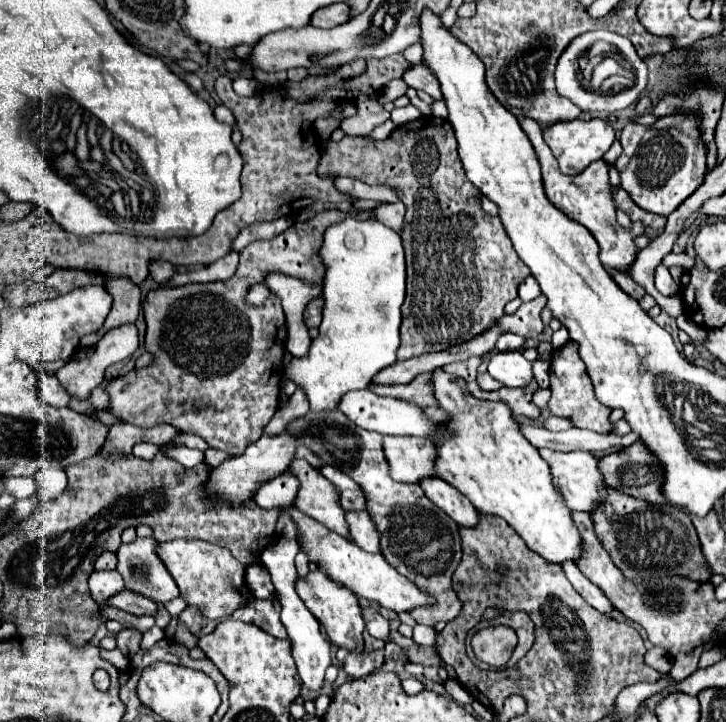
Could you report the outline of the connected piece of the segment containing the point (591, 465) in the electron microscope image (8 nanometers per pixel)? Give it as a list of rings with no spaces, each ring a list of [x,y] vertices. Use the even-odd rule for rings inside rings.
[[[541,449],[539,453],[549,463],[551,473],[553,473],[553,481],[555,481],[557,489],[565,495],[565,501],[573,511],[591,513],[593,509],[601,507],[603,493],[609,489],[609,485],[605,483],[603,475],[599,471],[599,457],[595,457],[595,453],[591,453],[591,451],[561,453],[561,451],[549,451],[549,449]]]

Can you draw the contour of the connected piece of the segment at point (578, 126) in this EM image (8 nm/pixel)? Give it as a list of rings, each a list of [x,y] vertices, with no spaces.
[[[573,119],[573,121],[559,121],[559,123],[545,127],[543,139],[551,147],[555,159],[559,161],[561,171],[565,175],[579,175],[581,171],[585,171],[589,167],[589,163],[601,159],[607,153],[607,149],[615,141],[615,129],[611,127],[611,123],[607,123],[603,119],[591,119],[591,121]]]

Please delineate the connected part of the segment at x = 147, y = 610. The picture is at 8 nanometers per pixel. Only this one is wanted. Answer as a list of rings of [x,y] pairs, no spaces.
[[[123,589],[117,595],[109,597],[107,605],[113,605],[113,607],[123,609],[123,611],[133,613],[133,615],[155,615],[155,611],[157,611],[155,601],[151,601],[151,599],[143,597],[143,595],[137,595],[133,591],[129,591],[129,589]]]

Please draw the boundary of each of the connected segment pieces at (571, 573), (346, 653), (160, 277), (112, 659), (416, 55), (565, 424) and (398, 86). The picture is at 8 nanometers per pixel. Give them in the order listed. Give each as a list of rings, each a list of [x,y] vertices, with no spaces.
[[[567,561],[567,565],[563,565],[563,571],[565,571],[567,579],[571,581],[571,585],[577,589],[577,593],[579,593],[591,607],[595,607],[595,609],[597,609],[599,613],[603,613],[603,615],[611,615],[611,611],[613,611],[611,601],[605,597],[605,593],[603,593],[597,585],[593,585],[593,583],[581,573],[581,569],[579,569],[575,563],[569,563],[569,561]]]
[[[341,647],[337,651],[337,661],[351,679],[359,679],[359,677],[365,677],[365,675],[377,671],[385,663],[385,653],[383,653],[383,649],[365,653],[365,651],[349,651],[349,649]]]
[[[155,261],[155,265],[151,265],[151,277],[159,283],[159,285],[165,285],[175,273],[175,267],[167,261]]]
[[[101,649],[101,657],[103,657],[105,661],[109,661],[111,665],[115,665],[119,671],[125,671],[127,665],[129,665],[129,659],[127,659],[119,649],[113,649],[113,651]]]
[[[417,41],[415,45],[407,47],[407,51],[403,51],[403,55],[407,57],[407,61],[411,61],[413,65],[419,65],[423,59],[423,45]]]
[[[547,417],[543,421],[543,427],[549,431],[563,431],[563,429],[571,429],[571,421],[563,421],[563,417]]]
[[[401,79],[391,80],[383,90],[381,96],[379,96],[379,103],[384,105],[388,102],[393,102],[400,96],[406,94],[408,85]]]

